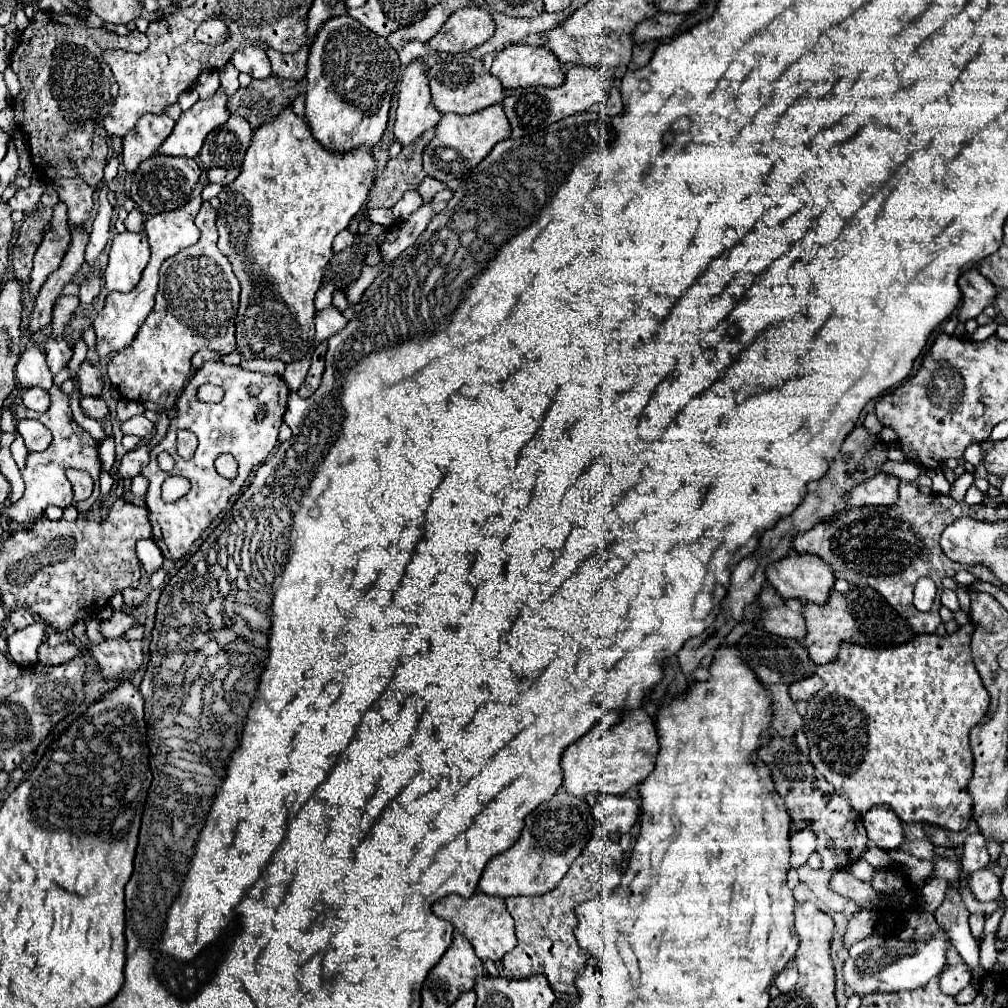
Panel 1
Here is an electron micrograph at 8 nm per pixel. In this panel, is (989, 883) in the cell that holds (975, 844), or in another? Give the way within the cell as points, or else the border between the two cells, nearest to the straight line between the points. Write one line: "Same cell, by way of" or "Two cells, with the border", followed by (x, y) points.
Two cells, with the border (967, 876), (969, 876), (969, 874), (972, 874), (974, 871), (977, 871), (978, 869), (985, 869), (990, 866)

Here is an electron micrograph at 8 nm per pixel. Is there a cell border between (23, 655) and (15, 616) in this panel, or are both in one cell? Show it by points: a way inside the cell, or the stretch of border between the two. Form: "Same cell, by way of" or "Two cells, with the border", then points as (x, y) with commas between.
Two cells, with the border (17, 630), (22, 630), (26, 627), (29, 627), (30, 625), (32, 625), (32, 623), (34, 623), (36, 618)

